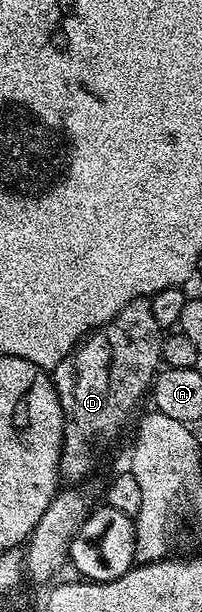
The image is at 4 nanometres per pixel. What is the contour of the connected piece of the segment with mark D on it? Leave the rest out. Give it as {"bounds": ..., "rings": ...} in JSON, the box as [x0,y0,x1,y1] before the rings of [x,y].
{"bounds":[53,297,164,484],"rings":[[[139,297],[128,301],[112,321],[91,331],[73,353],[53,367],[54,388],[64,417],[58,473],[67,484],[81,484],[85,475],[93,473],[98,458],[125,429],[138,402],[145,395],[147,398],[154,376],[163,366],[163,338],[164,328],[156,323],[149,298]]]}

